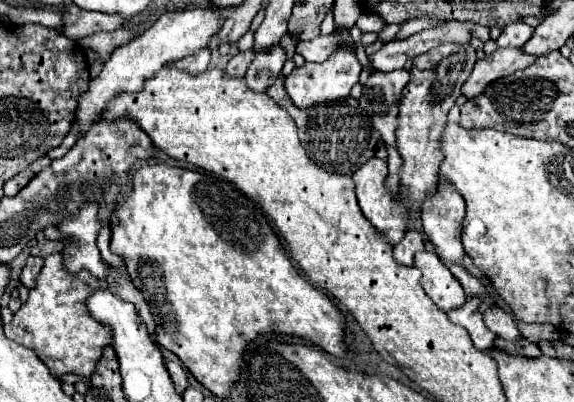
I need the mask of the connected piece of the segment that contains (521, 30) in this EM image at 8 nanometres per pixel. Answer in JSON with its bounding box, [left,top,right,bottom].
[496,20,534,48]

